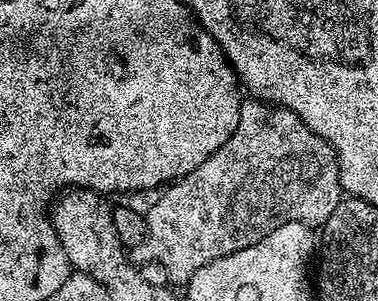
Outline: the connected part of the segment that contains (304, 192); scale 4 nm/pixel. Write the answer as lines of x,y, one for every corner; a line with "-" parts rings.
248,97
240,104
238,125
230,138
213,155
208,155
206,161
202,161
202,165
198,165
198,169
194,169
182,179
175,180
171,185
165,186
157,194
156,204
146,213
148,220
146,251
152,254
149,255
151,262
165,267
168,278
173,284
180,283
180,285
184,285
187,284
189,279
197,278
203,272
200,271
203,267
208,267
211,263
218,262
219,259
227,260
242,249
250,249
254,245
258,245
258,241
262,241
262,237
266,237
271,231
278,229
282,225
287,223
323,225
330,217
330,213
334,213
334,209
340,204
341,198
340,166
337,165
336,156
328,143
315,135
288,107
266,103
263,99

